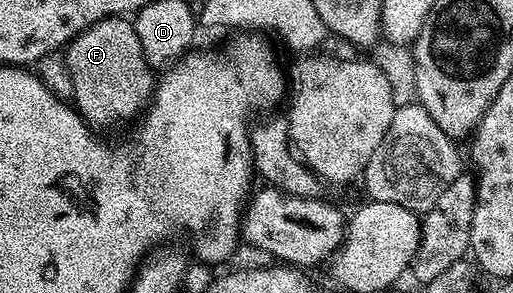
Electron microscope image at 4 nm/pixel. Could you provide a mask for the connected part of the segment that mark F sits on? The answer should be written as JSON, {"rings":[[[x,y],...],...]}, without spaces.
{"rings":[[[128,17],[104,18],[91,24],[70,40],[63,53],[67,72],[71,72],[72,105],[90,126],[132,123],[150,105],[155,70],[143,56],[139,36],[135,36],[135,28]]]}

